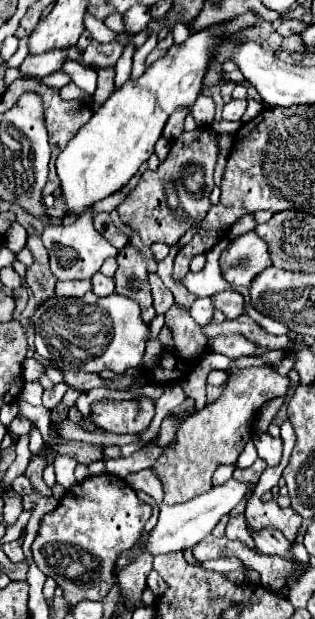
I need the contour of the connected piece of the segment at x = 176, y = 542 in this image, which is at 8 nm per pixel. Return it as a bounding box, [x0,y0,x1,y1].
[115,479,257,575]

